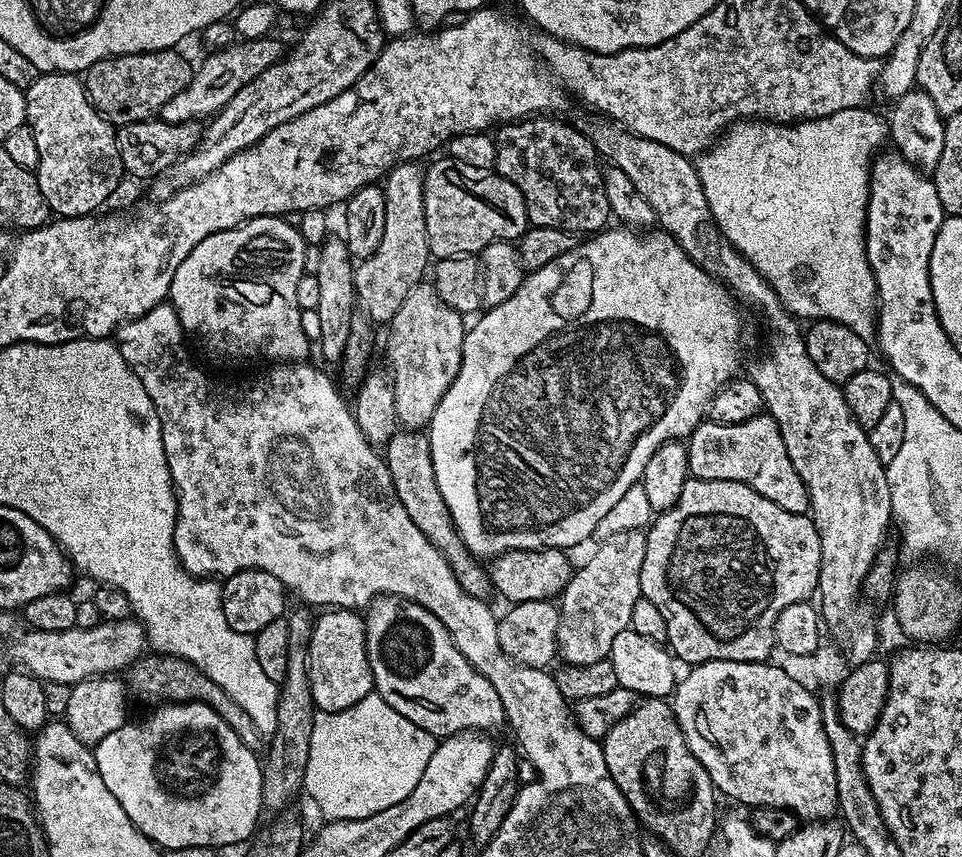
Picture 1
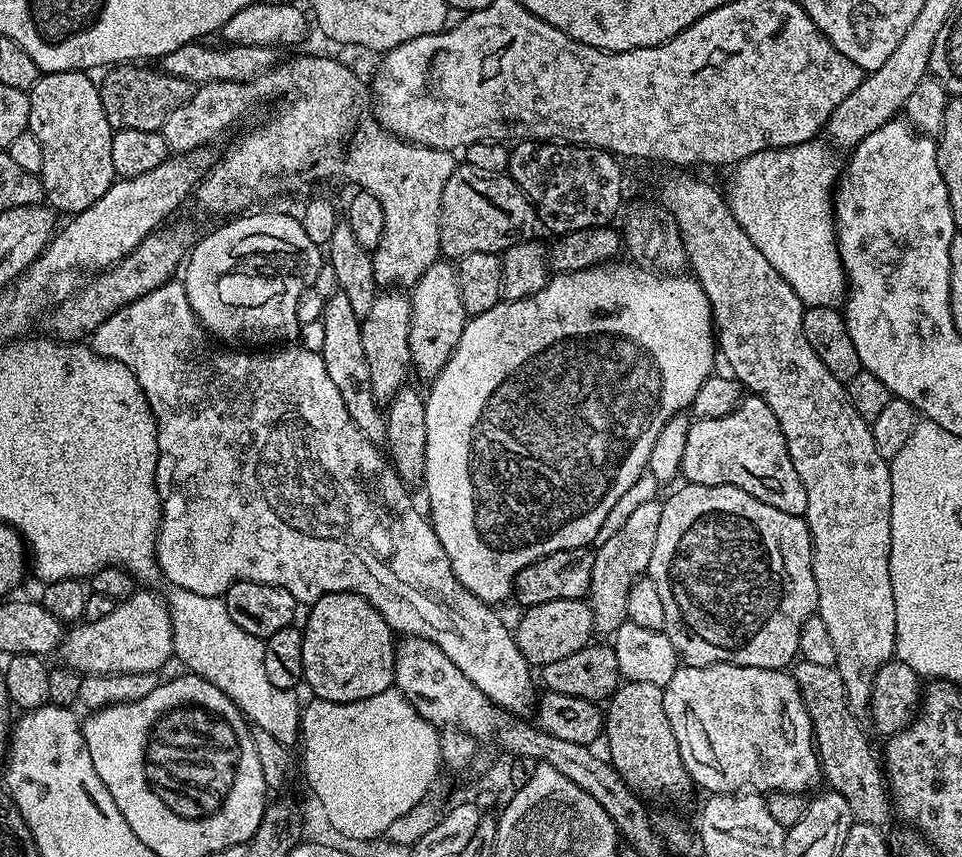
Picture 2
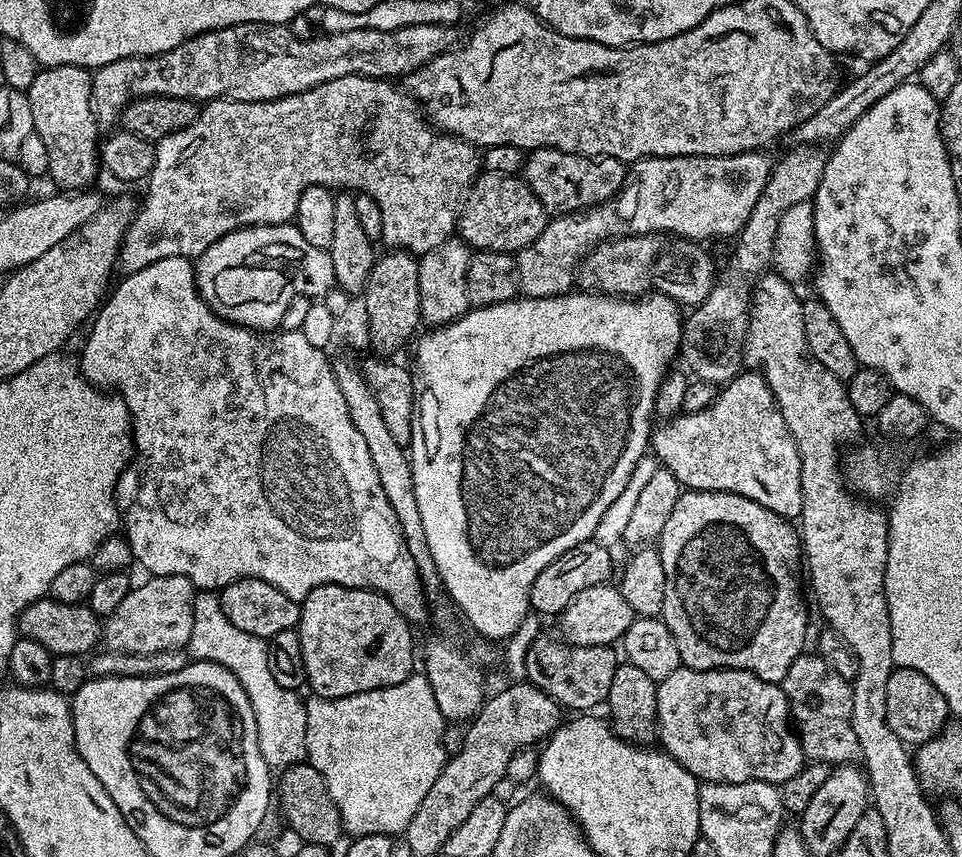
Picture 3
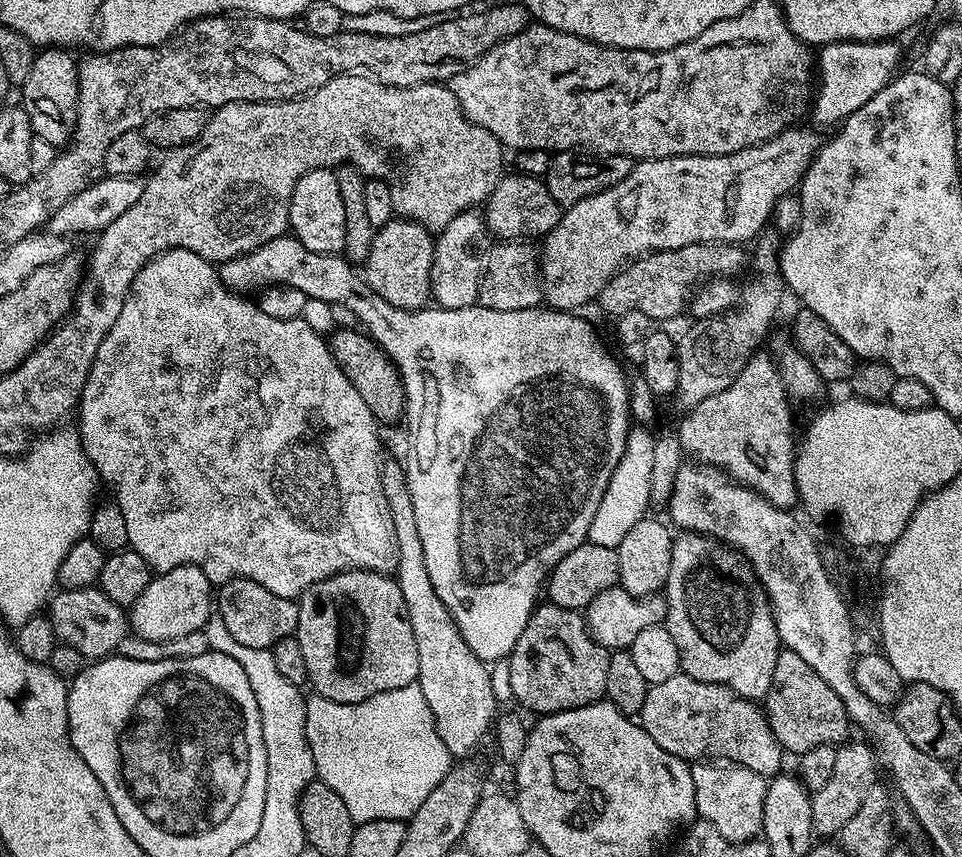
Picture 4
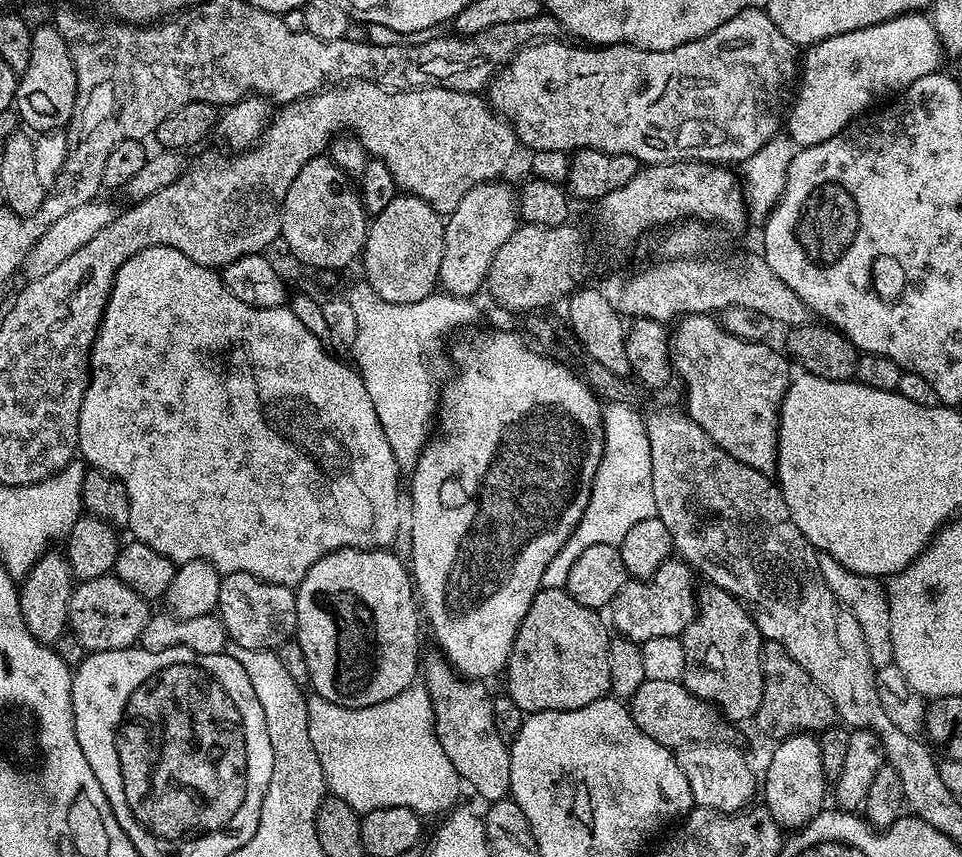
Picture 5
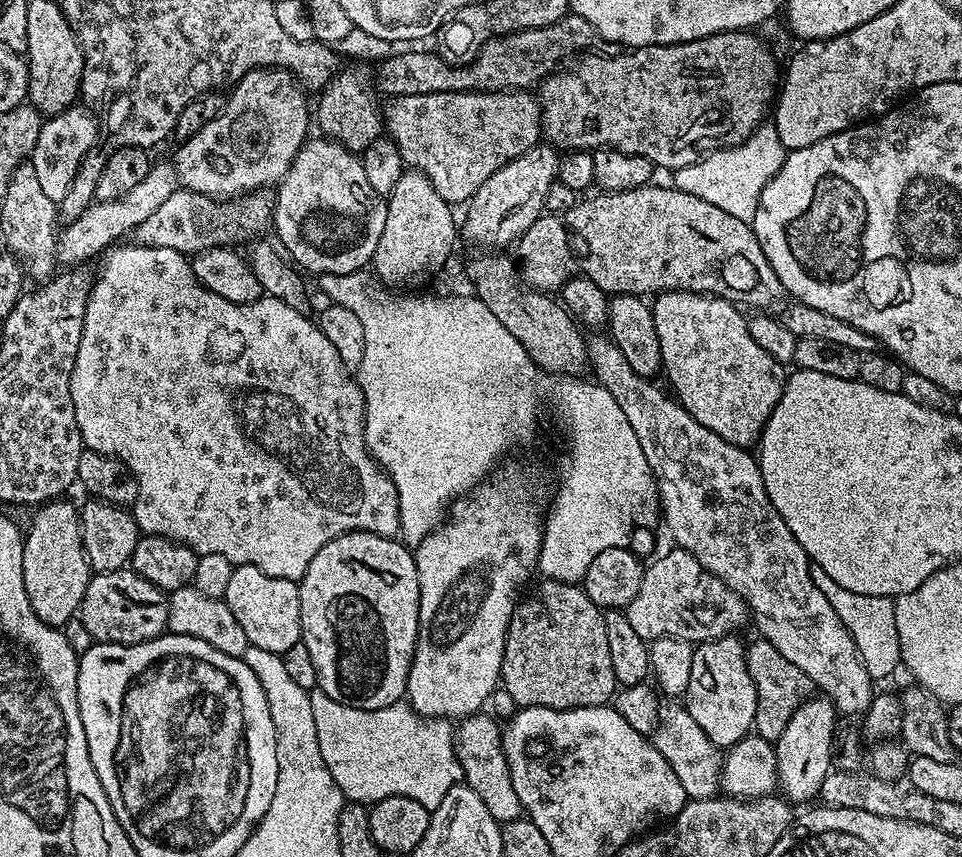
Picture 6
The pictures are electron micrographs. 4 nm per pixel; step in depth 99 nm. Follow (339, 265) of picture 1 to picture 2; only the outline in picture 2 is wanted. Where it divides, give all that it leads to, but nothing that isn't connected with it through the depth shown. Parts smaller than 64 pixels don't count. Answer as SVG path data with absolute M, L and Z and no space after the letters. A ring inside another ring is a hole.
M336 290L333 293L333 296L329 295L324 301L322 317L326 335L320 357L326 362L326 374L330 374L330 379L334 381L334 387L338 389L338 394L346 406L346 414L350 414L354 426L362 430L370 443L377 446L387 445L384 421L386 412L374 398L374 390L370 386L370 365L366 362L366 350L362 350L362 321L358 314L354 314L344 292Z

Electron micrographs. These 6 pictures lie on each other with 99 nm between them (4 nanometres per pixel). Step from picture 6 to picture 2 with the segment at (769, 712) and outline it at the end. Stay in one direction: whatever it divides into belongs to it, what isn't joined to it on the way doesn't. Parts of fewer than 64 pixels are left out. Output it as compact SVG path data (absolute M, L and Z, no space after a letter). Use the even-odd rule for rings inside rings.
M803 659L791 669L791 673L802 694L806 714L810 714L812 739L816 741L816 756L820 759L820 770L826 784L828 780L827 787L850 802L855 823L887 829L888 818L893 816L894 810L890 805L886 774L877 753L875 756L868 745L861 721L850 710L846 686L842 686L842 674L838 674L834 666L817 666L815 662Z

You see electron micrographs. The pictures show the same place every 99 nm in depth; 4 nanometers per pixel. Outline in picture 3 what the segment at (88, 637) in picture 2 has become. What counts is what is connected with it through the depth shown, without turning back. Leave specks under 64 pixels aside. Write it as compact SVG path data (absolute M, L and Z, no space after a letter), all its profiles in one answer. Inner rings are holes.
M152 576L145 584L137 583L126 594L126 599L118 605L118 610L110 614L102 624L102 644L109 652L130 654L154 654L184 648L194 626L194 602L197 589L184 576Z

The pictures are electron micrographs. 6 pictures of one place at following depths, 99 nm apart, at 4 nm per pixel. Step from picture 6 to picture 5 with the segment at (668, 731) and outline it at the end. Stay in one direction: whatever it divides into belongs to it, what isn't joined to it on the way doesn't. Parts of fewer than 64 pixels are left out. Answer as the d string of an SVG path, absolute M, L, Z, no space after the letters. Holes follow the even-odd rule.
M688 742L676 752L676 761L690 782L693 801L699 807L719 812L738 812L753 803L752 795L758 792L758 776L752 773L748 760L732 744L717 742Z

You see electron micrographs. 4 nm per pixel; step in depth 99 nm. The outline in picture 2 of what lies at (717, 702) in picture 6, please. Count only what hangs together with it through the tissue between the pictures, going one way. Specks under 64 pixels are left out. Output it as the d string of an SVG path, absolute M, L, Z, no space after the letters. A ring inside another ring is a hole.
M685 483L683 487L678 489L669 500L663 501L658 536L646 571L654 586L658 586L658 594L662 597L662 607L666 613L663 631L670 638L677 657L690 666L737 664L755 668L787 669L797 659L800 651L798 638L802 634L802 626L818 612L818 582L814 578L812 569L812 535L808 529L807 519L804 516L774 510L774 506L766 506L766 502L758 502L754 494L746 494L746 490L738 490L738 486L702 486Z

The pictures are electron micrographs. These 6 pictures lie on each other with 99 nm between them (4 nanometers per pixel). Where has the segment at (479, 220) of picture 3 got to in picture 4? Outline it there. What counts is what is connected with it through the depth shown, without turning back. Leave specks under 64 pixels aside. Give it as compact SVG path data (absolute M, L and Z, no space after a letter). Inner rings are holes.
M523 174L501 176L498 186L494 186L482 205L482 215L489 233L501 241L532 238L528 236L543 238L550 230L554 230L554 226L558 226L561 211L562 206L554 202L547 183L541 177Z

